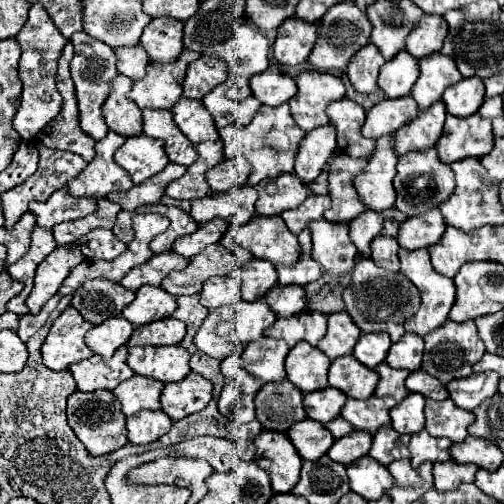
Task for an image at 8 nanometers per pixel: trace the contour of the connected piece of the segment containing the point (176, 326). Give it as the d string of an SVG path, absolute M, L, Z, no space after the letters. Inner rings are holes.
M163 318L137 326L127 346L171 346L185 336L185 324L177 318Z

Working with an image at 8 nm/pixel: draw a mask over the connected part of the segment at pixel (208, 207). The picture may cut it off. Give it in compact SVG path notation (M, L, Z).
M251 186L235 188L225 194L209 194L201 200L191 202L191 216L199 224L205 224L217 216L231 220L233 216L237 216L237 212L241 208L249 210L249 216L253 216L255 214L255 210L253 210L255 200L257 200L257 190Z

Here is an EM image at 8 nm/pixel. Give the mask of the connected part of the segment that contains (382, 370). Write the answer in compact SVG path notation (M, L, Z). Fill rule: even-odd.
M381 362L375 372L379 374L379 384L375 388L375 396L393 396L397 402L401 402L409 392L405 388L405 378L409 376L407 370L395 370L387 362Z

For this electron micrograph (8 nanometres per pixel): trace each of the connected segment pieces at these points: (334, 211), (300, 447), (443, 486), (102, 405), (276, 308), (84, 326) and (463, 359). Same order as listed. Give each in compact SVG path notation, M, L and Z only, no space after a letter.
M337 154L329 162L329 196L331 208L325 210L325 218L331 222L351 222L365 210L353 186L353 176L363 172L365 160Z
M301 420L297 424L293 424L293 428L289 428L287 432L291 444L295 446L295 450L299 452L299 456L303 460L319 460L323 454L327 454L327 450L333 444L333 436L331 432L315 420Z
M453 460L449 462L435 462L433 464L433 476L435 476L435 488L439 492L445 490L457 490L465 482L475 480L477 466L473 464L457 464Z
M111 390L73 392L67 400L67 418L75 436L83 442L83 446L91 456L103 456L115 452L129 442L125 436L125 414L121 412L121 404Z
M273 286L267 294L265 294L265 302L269 304L269 308L281 316L281 318L289 318L301 310L305 310L307 298L305 298L305 290L303 288L293 288L293 286Z
M67 306L61 316L55 318L41 346L43 364L51 370L65 370L69 364L93 356L93 350L85 344L85 334L91 328L91 322L85 322L73 306Z
M447 320L441 328L433 330L423 340L425 340L425 352L423 352L421 368L425 372L429 372L431 376L435 376L437 380L441 380L443 384L447 384L453 378L469 376L473 372L473 364L477 364L477 360L481 360L481 356L485 354L485 346L479 340L479 334L477 334L473 320L467 320L465 324L457 324L457 322Z

